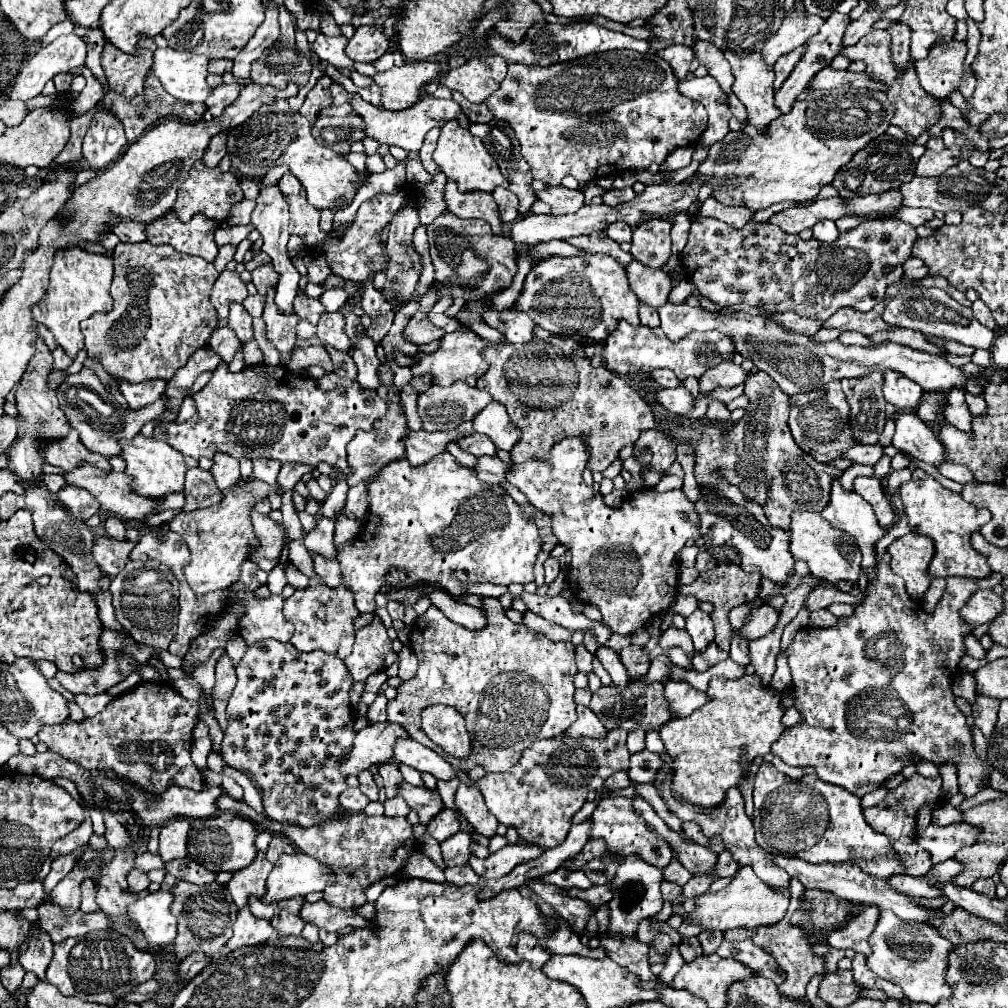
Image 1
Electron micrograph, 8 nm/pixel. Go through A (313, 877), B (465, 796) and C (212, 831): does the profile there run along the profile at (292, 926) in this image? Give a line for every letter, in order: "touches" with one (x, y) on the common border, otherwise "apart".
A: touches (291, 898)
B: apart
C: apart

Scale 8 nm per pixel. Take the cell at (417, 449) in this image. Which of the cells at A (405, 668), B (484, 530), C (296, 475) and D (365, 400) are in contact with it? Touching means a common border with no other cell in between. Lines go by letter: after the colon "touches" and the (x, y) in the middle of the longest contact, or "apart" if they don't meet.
A: apart
B: touches (423, 463)
C: apart
D: apart

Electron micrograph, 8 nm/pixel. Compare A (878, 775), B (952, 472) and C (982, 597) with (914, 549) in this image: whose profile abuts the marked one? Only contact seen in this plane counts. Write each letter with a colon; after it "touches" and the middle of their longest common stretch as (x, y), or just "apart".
A: touches (904, 583)
B: apart
C: apart

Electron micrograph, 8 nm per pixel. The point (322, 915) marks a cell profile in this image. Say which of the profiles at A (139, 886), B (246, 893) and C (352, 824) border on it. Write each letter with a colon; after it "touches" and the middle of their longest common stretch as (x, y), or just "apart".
A: apart
B: apart
C: touches (335, 906)

